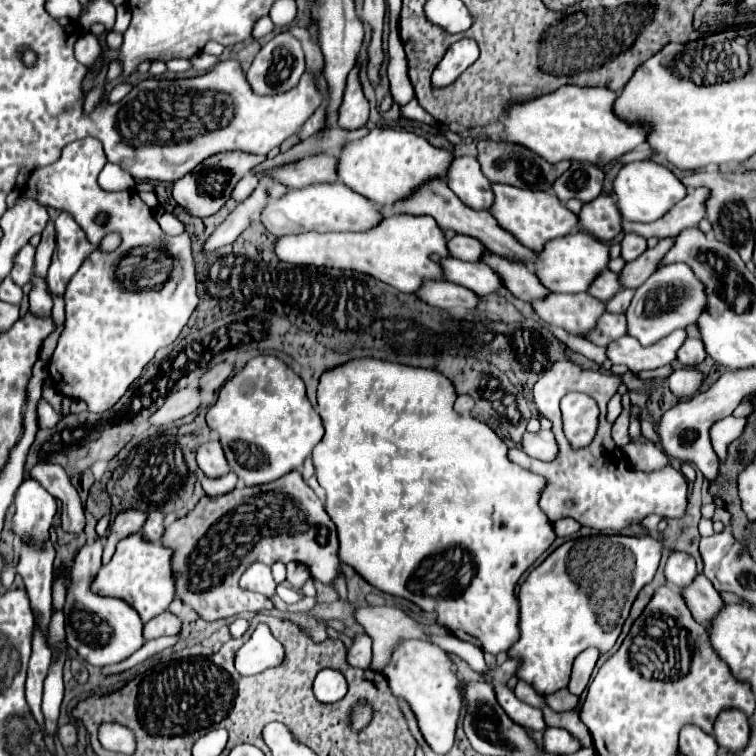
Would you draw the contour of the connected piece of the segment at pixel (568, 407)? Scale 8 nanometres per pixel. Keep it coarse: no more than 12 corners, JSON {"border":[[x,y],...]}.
{"border":[[580,392],[560,402],[564,434],[588,446],[598,426],[596,402]]}

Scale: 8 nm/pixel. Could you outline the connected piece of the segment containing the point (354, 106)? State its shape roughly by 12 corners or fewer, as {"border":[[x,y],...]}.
{"border":[[358,70],[348,74],[338,126],[356,130],[366,126],[368,100],[358,82]]}

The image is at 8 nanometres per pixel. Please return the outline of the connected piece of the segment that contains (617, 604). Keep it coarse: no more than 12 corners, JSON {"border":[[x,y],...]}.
{"border":[[582,536],[518,592],[540,694],[568,686],[582,650],[610,650],[654,578],[662,540]]}

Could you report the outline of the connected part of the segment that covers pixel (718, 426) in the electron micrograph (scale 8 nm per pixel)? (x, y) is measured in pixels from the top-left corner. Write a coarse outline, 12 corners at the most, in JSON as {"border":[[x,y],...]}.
{"border":[[728,416],[712,426],[720,460],[726,446],[744,432],[746,418]]}

